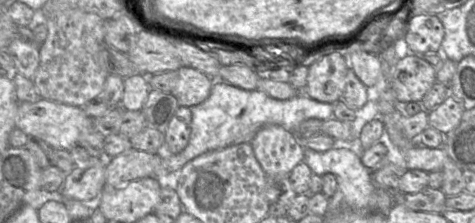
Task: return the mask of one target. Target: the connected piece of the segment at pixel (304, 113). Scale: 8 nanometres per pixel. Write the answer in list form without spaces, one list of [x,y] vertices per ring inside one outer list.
[[[215,80],[209,97],[193,107],[191,133],[187,146],[177,154],[161,154],[163,167],[168,172],[179,172],[194,158],[214,150],[241,143],[250,143],[266,125],[278,125],[297,134],[297,126],[308,119],[327,120],[333,117],[334,104],[314,100],[304,93],[287,100],[278,100],[258,90],[244,90],[221,80]]]

